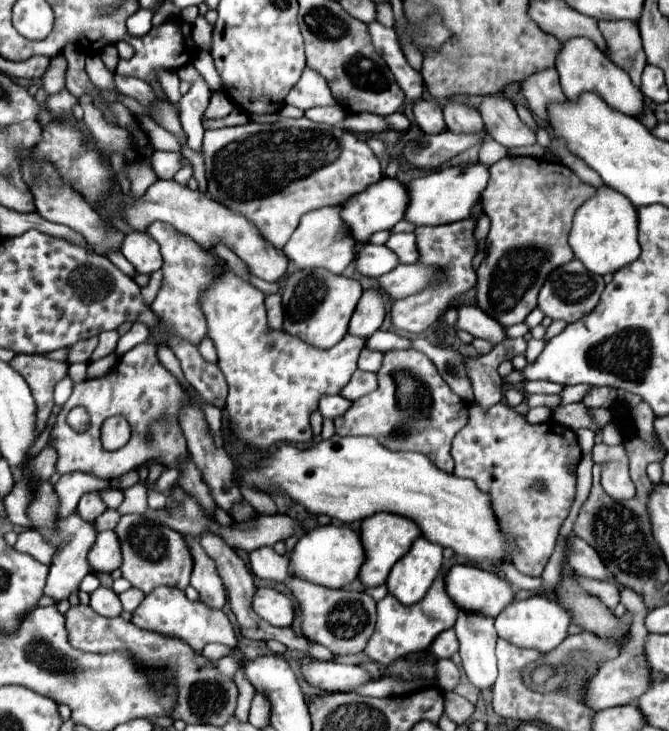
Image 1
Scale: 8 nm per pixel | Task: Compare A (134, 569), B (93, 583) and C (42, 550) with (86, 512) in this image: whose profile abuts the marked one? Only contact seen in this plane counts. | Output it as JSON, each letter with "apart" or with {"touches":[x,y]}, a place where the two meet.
{"A":"apart","B":"apart","C":"apart"}

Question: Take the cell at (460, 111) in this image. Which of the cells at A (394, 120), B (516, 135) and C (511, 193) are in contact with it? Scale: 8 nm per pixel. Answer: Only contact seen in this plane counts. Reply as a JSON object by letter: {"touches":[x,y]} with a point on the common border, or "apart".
{"A":"apart","B":{"touches":[480,115]},"C":"apart"}

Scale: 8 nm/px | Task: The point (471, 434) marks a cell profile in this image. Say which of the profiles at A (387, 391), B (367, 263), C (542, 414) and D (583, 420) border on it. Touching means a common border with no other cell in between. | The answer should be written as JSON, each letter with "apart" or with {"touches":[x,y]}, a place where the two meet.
{"A":{"touches":[455,435]},"B":"apart","C":{"touches":[536,423]},"D":{"touches":[562,424]}}

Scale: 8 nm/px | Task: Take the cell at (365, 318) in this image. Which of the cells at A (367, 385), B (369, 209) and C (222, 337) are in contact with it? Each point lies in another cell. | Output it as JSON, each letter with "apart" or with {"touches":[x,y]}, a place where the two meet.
{"A":"apart","B":"apart","C":{"touches":[356,336]}}

